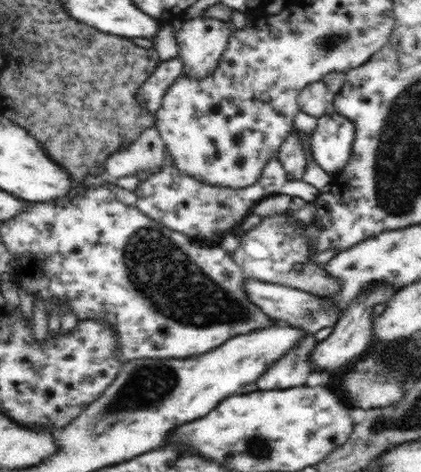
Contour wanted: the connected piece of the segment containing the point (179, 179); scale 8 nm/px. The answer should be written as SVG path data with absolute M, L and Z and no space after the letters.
M168 151L164 152L163 157L159 170L150 174L147 180L142 180L135 190L137 208L168 229L186 234L189 239L201 246L218 245L218 239L222 239L226 233L240 225L254 205L265 197L284 193L291 197L298 196L305 203L312 203L320 195L316 187L303 180L290 178L276 155L266 162L260 177L245 188L230 188L200 182L198 178L190 177L182 170L178 170Z

